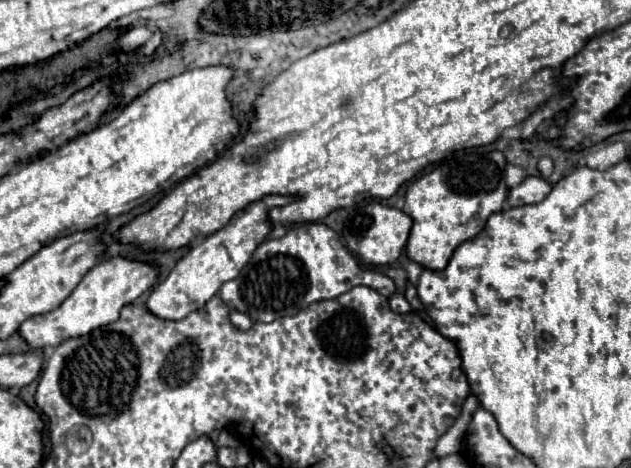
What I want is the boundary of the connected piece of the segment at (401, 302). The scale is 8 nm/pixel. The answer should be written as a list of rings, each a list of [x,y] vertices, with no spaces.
[[[395,293],[391,299],[389,299],[389,305],[395,313],[411,313],[411,305],[407,303],[407,299],[401,295],[401,293]]]

